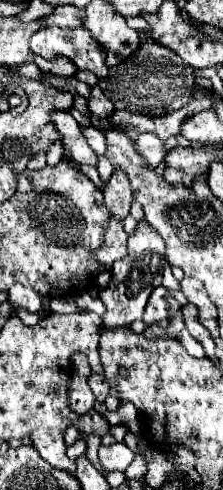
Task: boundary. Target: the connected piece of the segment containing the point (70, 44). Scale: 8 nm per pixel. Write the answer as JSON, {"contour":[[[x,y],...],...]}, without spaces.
{"contour":[[[44,27],[30,39],[30,49],[44,57],[46,61],[54,61],[58,57],[66,57],[74,61],[76,69],[92,71],[98,77],[108,75],[106,51],[86,27],[76,29],[60,29],[60,27]]]}

